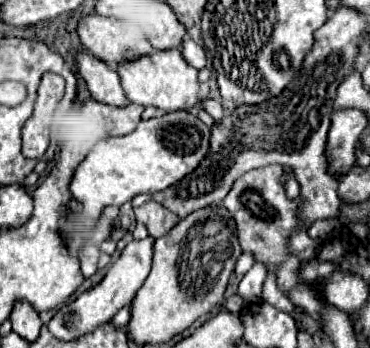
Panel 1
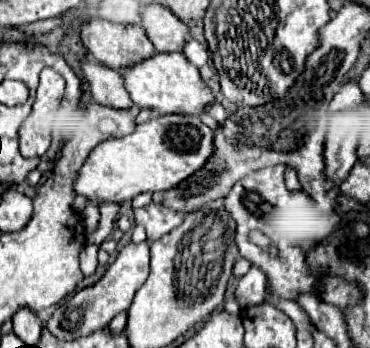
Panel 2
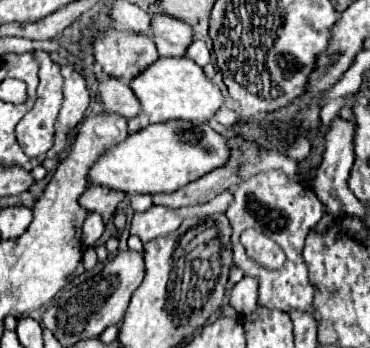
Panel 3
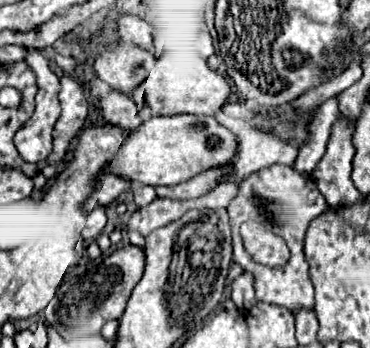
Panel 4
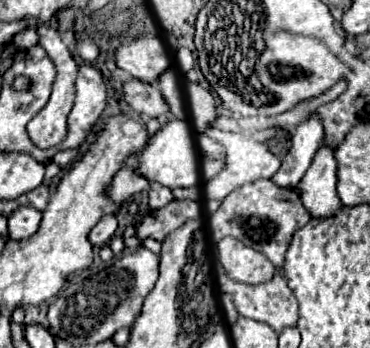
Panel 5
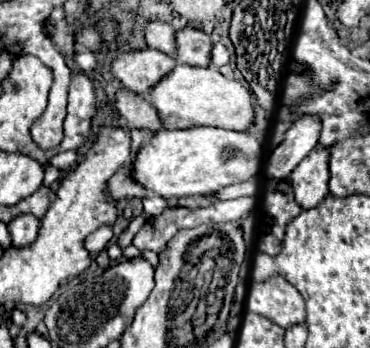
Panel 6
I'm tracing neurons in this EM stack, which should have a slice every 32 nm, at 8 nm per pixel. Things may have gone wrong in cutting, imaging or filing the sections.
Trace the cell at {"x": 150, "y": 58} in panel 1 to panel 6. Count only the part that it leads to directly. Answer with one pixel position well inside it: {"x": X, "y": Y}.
{"x": 190, "y": 96}

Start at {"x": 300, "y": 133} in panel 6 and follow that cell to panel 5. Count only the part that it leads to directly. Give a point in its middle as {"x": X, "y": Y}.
{"x": 305, "y": 140}

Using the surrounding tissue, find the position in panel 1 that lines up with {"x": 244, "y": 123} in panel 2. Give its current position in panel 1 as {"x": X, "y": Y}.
{"x": 244, "y": 123}

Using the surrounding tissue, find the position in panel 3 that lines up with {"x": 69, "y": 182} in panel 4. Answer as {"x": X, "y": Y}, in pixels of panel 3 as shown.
{"x": 71, "y": 174}

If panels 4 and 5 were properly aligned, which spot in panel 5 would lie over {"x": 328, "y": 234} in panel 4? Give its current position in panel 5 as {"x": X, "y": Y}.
{"x": 313, "y": 247}

